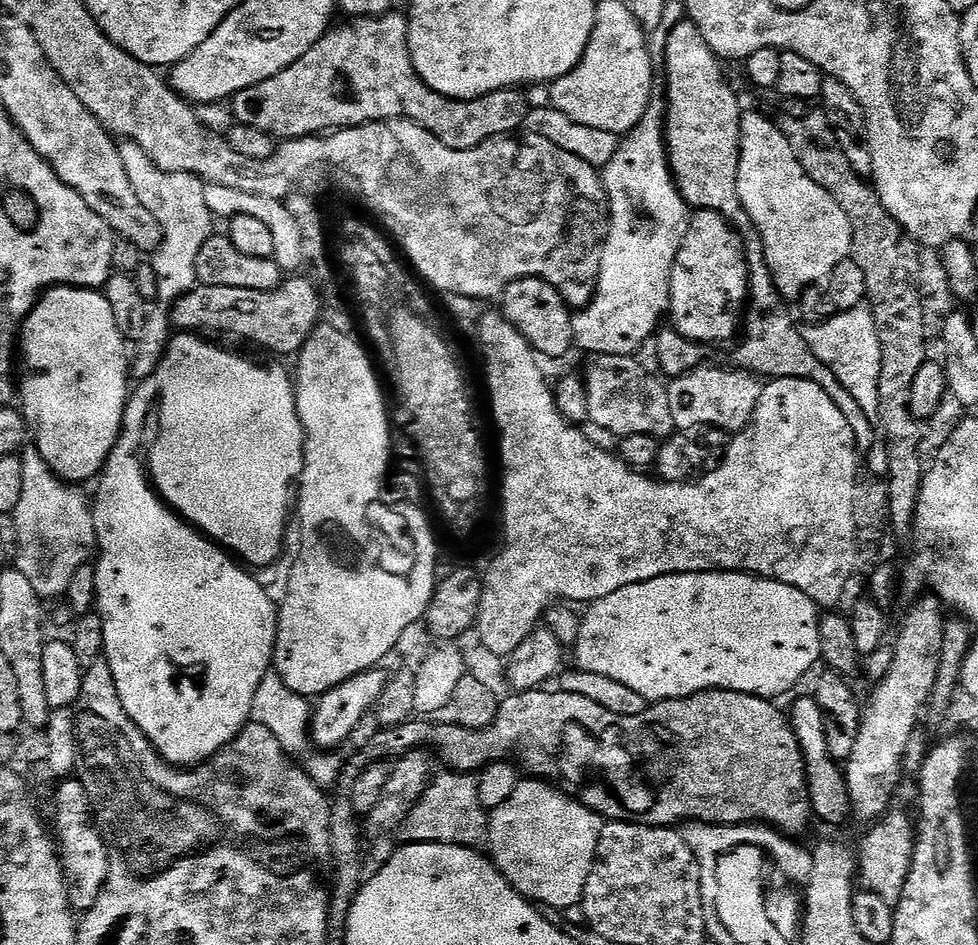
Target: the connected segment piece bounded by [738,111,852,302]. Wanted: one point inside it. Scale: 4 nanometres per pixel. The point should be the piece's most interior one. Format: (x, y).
(806, 235)

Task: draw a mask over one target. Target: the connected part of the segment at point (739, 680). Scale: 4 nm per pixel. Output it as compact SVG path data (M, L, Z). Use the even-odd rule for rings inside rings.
M691 572L690 574L674 574L654 578L650 582L631 584L622 590L614 590L601 600L591 601L592 608L583 613L580 621L580 633L574 645L576 651L575 667L590 674L598 674L603 678L614 679L623 686L628 686L640 694L648 702L661 700L677 700L693 696L699 692L708 692L711 688L745 692L751 696L762 696L765 700L775 701L776 696L784 696L815 664L821 663L820 658L820 617L821 609L802 590L766 576L757 576L746 572Z

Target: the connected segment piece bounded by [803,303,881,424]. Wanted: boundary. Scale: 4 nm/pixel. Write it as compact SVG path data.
M863 303L849 311L835 313L825 320L828 321L806 328L803 331L804 340L811 352L835 373L839 384L849 390L854 400L862 406L868 419L873 424L879 423L881 344L871 307Z

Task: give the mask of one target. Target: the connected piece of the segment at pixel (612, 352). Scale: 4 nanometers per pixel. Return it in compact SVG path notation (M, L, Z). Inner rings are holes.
M653 99L642 122L638 122L638 126L619 141L614 158L602 169L602 179L610 215L606 220L606 235L602 240L600 278L596 281L596 294L588 307L579 309L573 315L572 338L577 349L592 352L596 356L635 357L636 351L657 335L661 327L660 319L663 316L665 319L669 311L672 267L680 249L682 223L690 212L688 204L676 188L672 169L668 167L666 104L663 99Z

